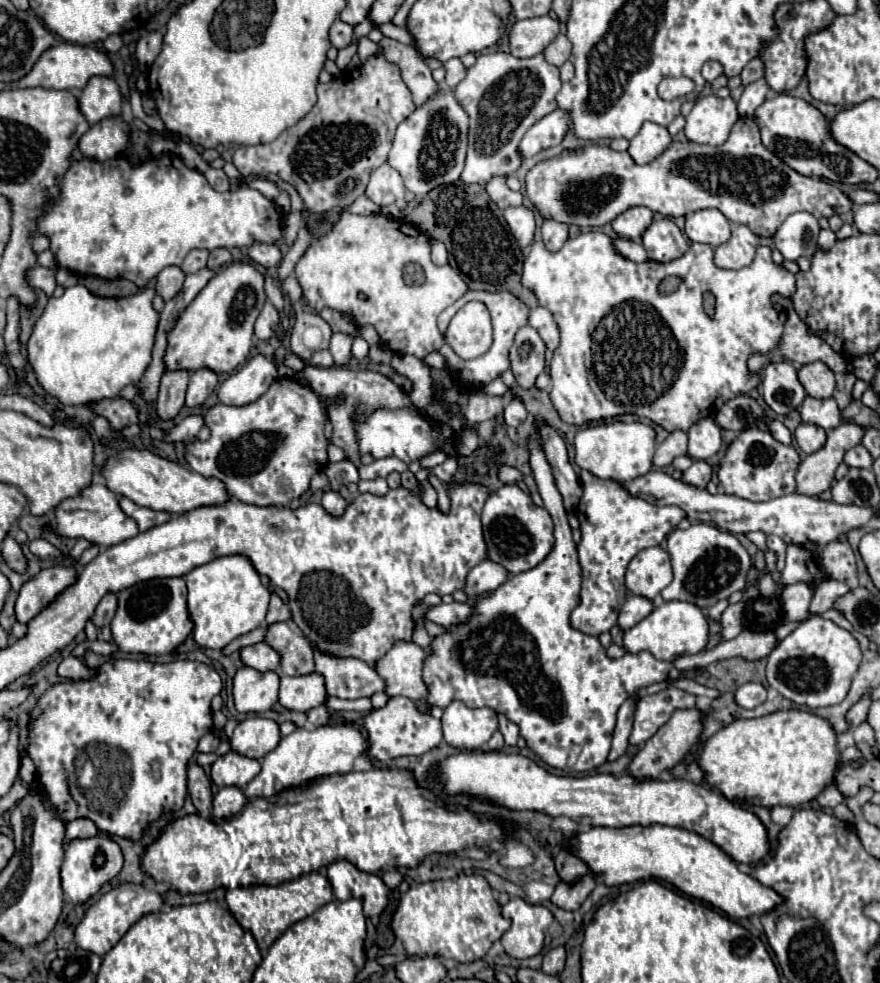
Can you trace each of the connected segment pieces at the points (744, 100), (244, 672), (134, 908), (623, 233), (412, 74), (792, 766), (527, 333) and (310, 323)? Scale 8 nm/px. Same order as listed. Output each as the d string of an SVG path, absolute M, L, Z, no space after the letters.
M761 78L761 80L757 80L757 82L749 84L749 86L745 86L743 96L741 96L741 100L737 102L737 104L739 104L739 114L741 114L741 116L745 116L745 114L751 116L751 114L755 114L755 110L763 104L767 92L769 92L769 84L765 82L765 78Z
M249 666L237 670L233 678L235 708L243 714L265 712L277 702L279 676L275 672L257 672Z
M123 884L119 888L113 888L111 892L103 894L99 898L99 902L95 902L85 918L81 920L81 924L75 930L75 942L87 950L93 952L97 956L105 956L119 940L121 936L143 916L143 914L151 914L151 912L159 912L165 906L163 894L143 888L141 884Z
M629 208L623 214L619 214L611 226L613 230L621 236L621 238L629 238L629 240L639 240L641 234L645 232L645 228L651 224L653 220L653 212L649 208Z
M383 38L379 42L377 54L381 54L387 62L399 66L401 78L405 86L411 90L413 102L417 106L421 106L439 88L439 84L431 78L431 68L425 64L423 58L419 58L413 46L401 44L391 38Z
M793 708L779 710L753 720L737 720L719 730L715 736L711 736L699 752L699 766L705 772L705 780L719 788L727 800L755 800L767 808L773 806L797 808L801 804L813 802L827 786L833 786L837 762L839 750L833 726L829 726L825 718L813 712Z
M523 326L509 352L511 370L521 388L533 388L535 378L545 370L545 342L531 326Z
M301 310L297 312L295 326L291 330L291 352L295 356L307 360L309 356L313 356L313 352L329 348L329 338L331 328L323 318Z

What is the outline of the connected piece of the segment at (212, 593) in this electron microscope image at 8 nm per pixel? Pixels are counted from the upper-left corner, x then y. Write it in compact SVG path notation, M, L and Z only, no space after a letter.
M245 556L215 558L213 562L191 570L185 576L185 582L189 590L189 620L193 624L191 636L201 648L221 650L231 640L255 630L261 622L265 622L271 594L261 584L257 570Z

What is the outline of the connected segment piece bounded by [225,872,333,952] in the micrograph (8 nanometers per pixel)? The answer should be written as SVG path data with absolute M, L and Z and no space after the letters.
M309 872L299 876L297 880L283 882L279 886L249 886L249 888L235 888L225 894L225 902L229 912L235 920L253 934L261 952L269 950L269 946L295 922L307 918L321 906L333 900L331 884L319 872Z

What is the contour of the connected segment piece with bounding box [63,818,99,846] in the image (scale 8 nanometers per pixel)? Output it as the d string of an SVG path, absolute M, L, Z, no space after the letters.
M77 818L73 822L67 824L67 832L65 832L65 840L63 844L69 846L71 840L77 840L77 838L91 838L95 836L99 830L97 826L91 822L91 820L85 820L85 818Z

